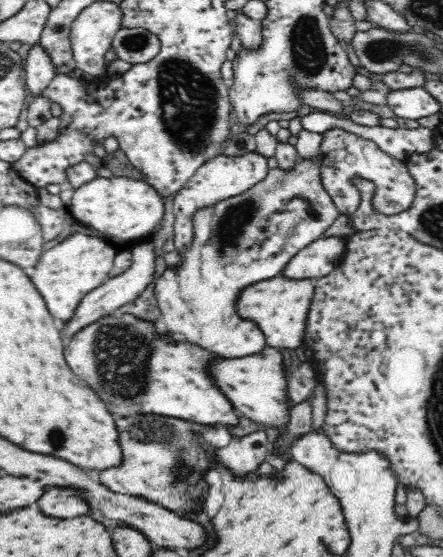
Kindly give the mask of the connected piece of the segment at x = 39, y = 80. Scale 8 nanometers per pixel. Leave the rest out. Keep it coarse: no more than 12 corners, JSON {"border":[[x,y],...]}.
{"border":[[37,42],[23,62],[37,97],[56,74],[50,54]]}

